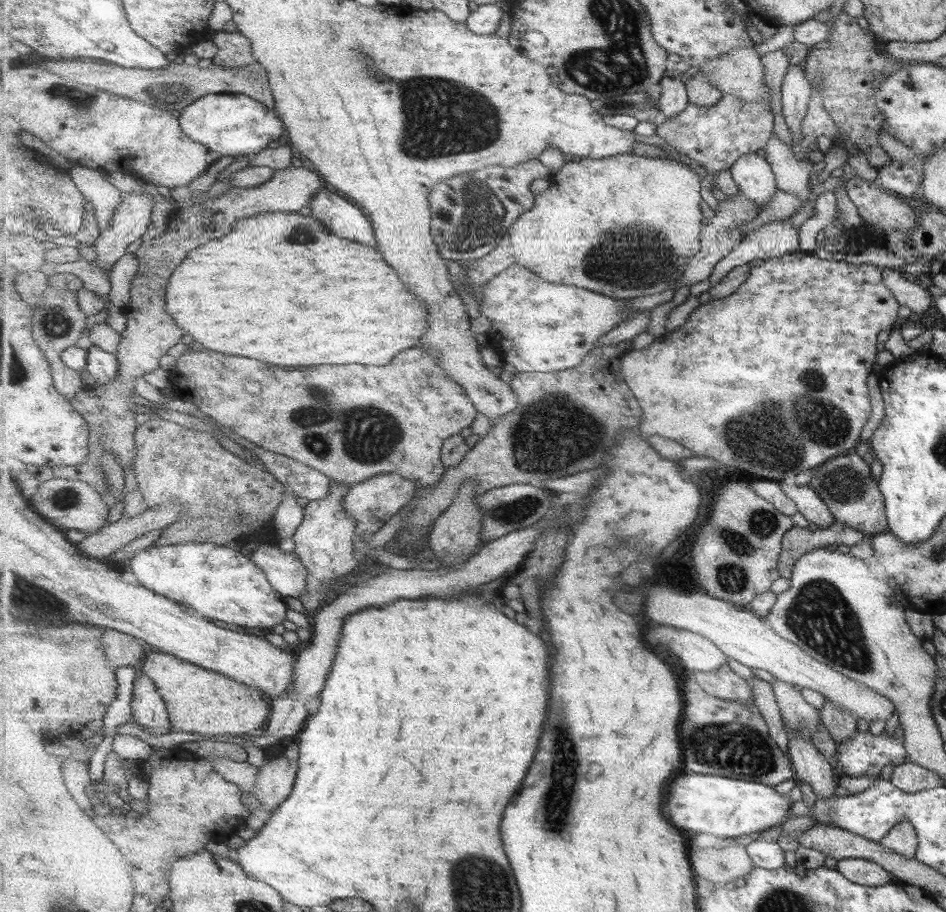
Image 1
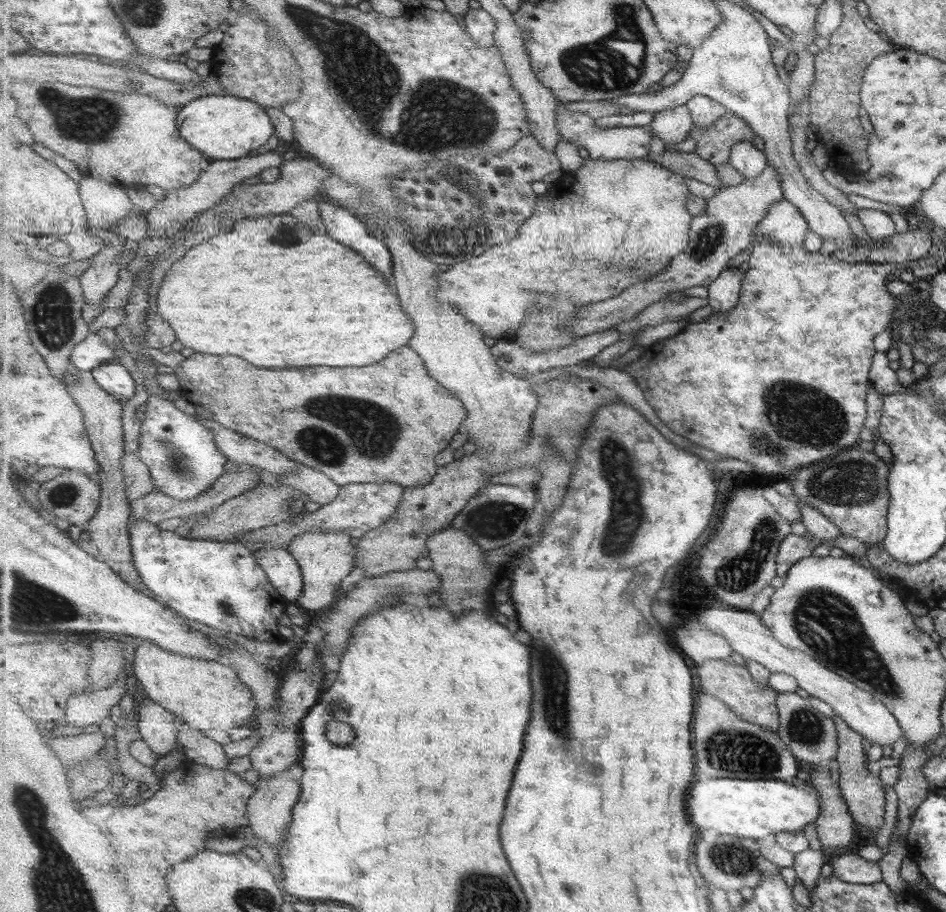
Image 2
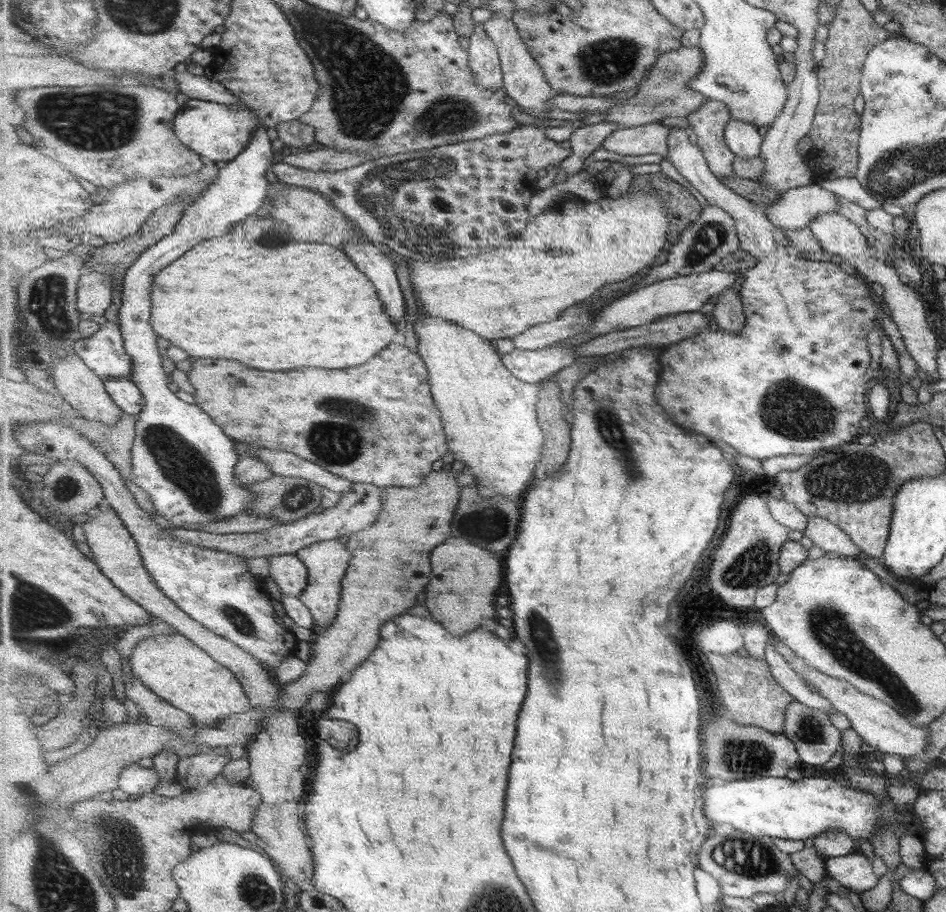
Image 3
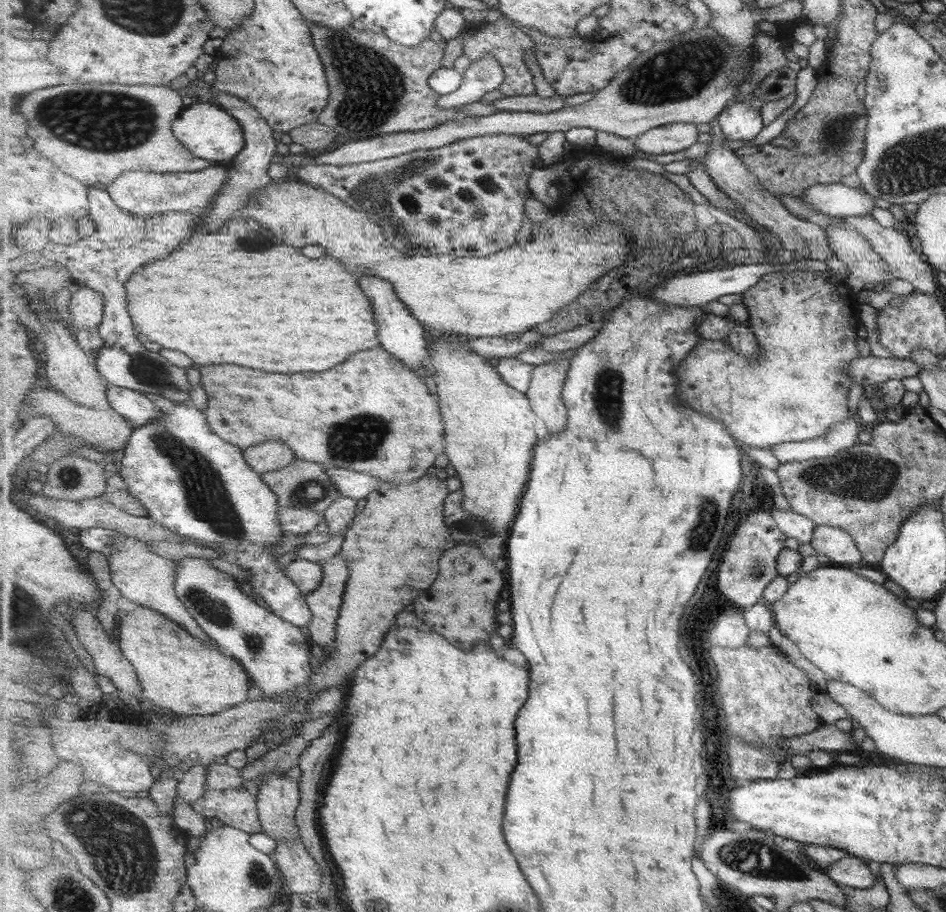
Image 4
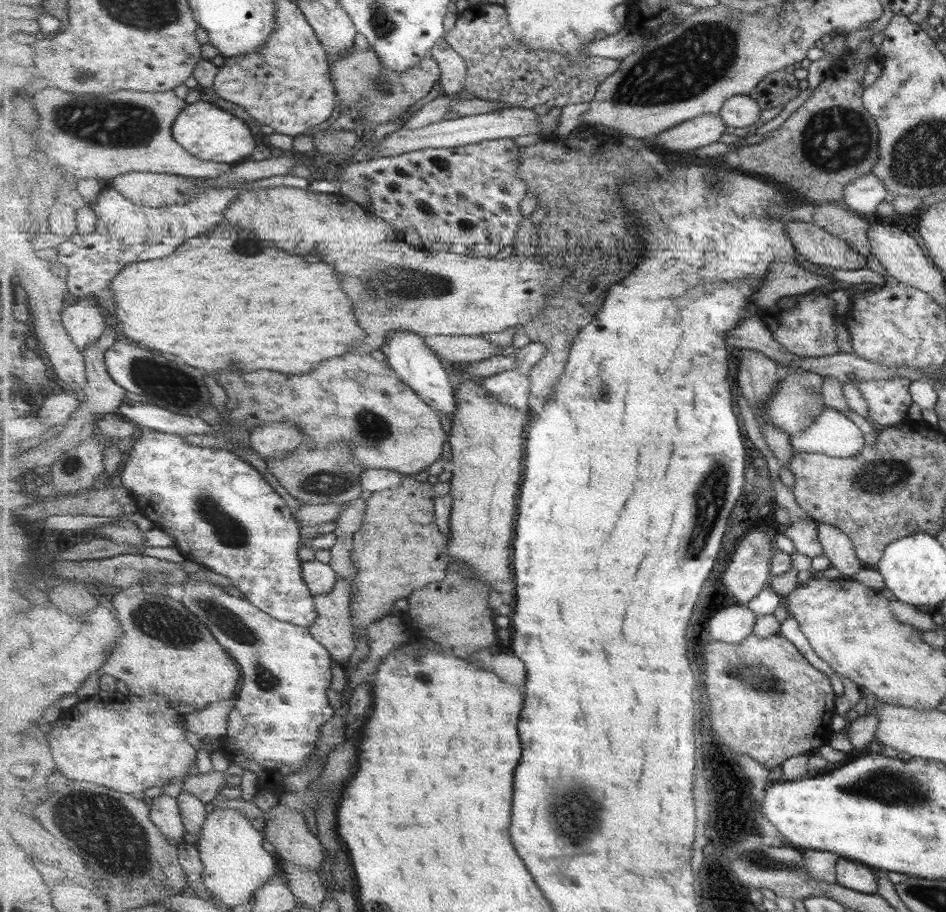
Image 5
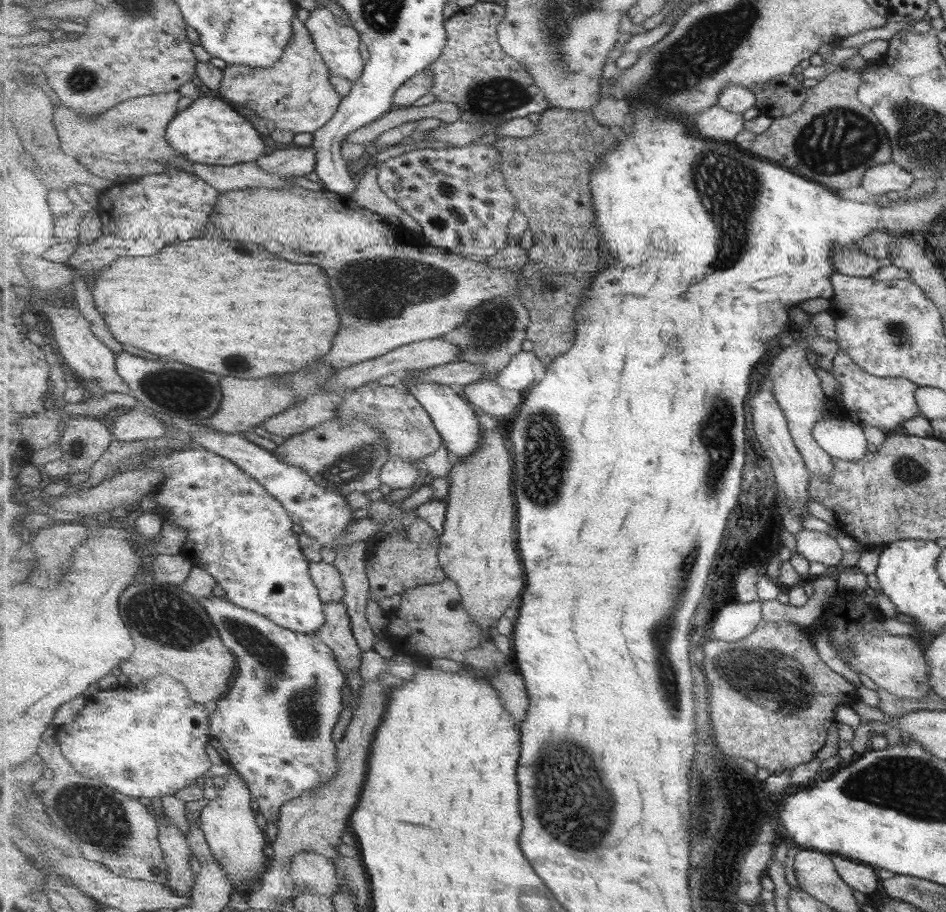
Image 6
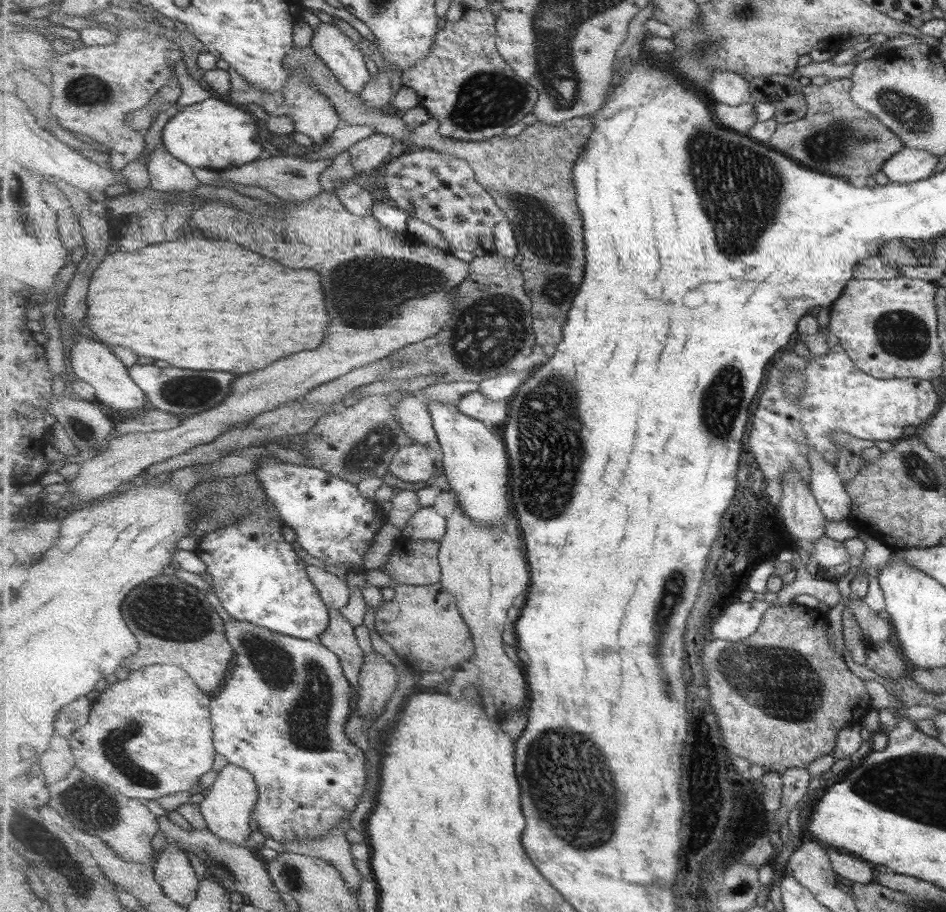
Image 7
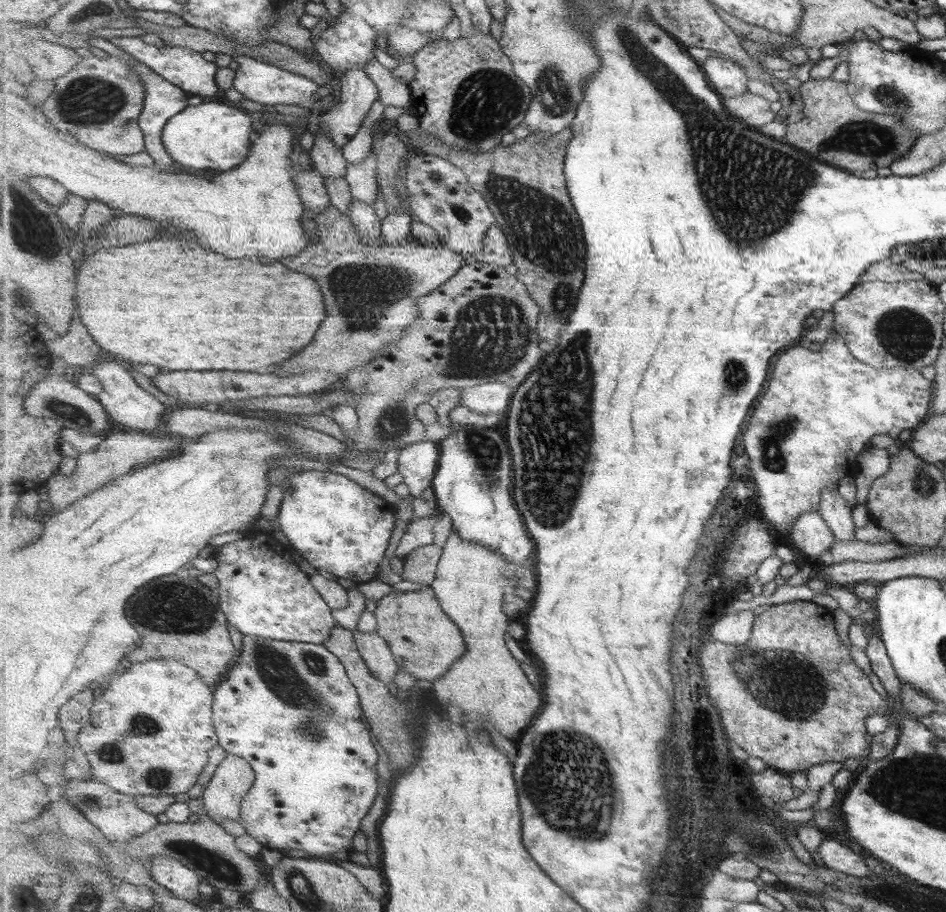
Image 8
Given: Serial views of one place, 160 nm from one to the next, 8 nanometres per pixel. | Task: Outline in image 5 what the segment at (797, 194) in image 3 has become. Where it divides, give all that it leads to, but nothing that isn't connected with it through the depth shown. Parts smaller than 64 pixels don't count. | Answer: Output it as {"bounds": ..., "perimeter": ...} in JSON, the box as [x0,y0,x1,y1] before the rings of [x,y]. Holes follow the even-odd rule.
{"bounds":[839,172,885,214],"perimeter":[[[869,172],[843,186],[839,202],[853,214],[873,214],[885,194],[883,185]]]}

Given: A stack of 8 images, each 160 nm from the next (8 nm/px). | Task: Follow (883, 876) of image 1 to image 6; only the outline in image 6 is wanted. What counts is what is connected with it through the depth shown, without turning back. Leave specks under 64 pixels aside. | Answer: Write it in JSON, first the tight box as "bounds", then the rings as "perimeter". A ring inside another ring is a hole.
{"bounds":[829,855,877,894],"perimeter":[[[829,855],[834,870],[839,878],[847,885],[861,892],[861,894],[871,894],[877,888],[877,875],[873,874],[871,868],[867,865],[859,866],[853,862],[847,862],[839,855]]]}

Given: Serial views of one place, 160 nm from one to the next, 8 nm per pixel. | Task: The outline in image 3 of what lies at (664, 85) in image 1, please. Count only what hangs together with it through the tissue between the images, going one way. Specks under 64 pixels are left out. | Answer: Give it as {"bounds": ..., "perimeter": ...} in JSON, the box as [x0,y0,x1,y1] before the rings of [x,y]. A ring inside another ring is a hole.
{"bounds":[529,127,879,461],"perimeter":[[[670,127],[669,154],[665,157],[659,154],[623,156],[609,152],[604,147],[599,148],[589,158],[585,158],[582,171],[568,175],[562,183],[539,190],[529,202],[529,214],[535,216],[542,213],[559,202],[565,192],[591,202],[597,202],[605,196],[604,188],[595,175],[587,172],[587,168],[595,161],[607,160],[634,165],[659,164],[663,158],[669,159],[707,202],[724,208],[734,216],[740,248],[756,259],[756,265],[745,272],[740,292],[747,326],[738,333],[711,333],[707,328],[691,338],[663,348],[659,358],[661,382],[657,384],[657,402],[661,402],[667,414],[675,422],[681,422],[681,426],[685,426],[687,430],[705,434],[713,440],[725,440],[725,444],[731,446],[729,452],[740,453],[759,461],[789,454],[815,456],[849,443],[849,440],[858,436],[859,420],[865,416],[865,392],[871,389],[865,378],[865,372],[871,364],[865,336],[875,326],[879,326],[869,294],[871,288],[867,288],[867,282],[863,282],[855,273],[845,274],[833,262],[829,262],[829,278],[813,278],[813,260],[799,260],[801,264],[797,266],[795,246],[788,234],[777,228],[768,217],[767,204],[755,203],[725,186],[712,173],[701,147],[691,144],[690,130]]]}

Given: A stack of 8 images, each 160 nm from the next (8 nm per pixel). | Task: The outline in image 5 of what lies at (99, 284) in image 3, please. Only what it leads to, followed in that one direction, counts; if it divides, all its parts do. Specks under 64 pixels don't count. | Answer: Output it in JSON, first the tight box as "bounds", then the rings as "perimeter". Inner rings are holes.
{"bounds":[61,297,106,352],"perimeter":[[[87,297],[69,301],[61,316],[63,328],[69,331],[81,352],[96,343],[105,332],[106,320],[101,316],[99,304]]]}

